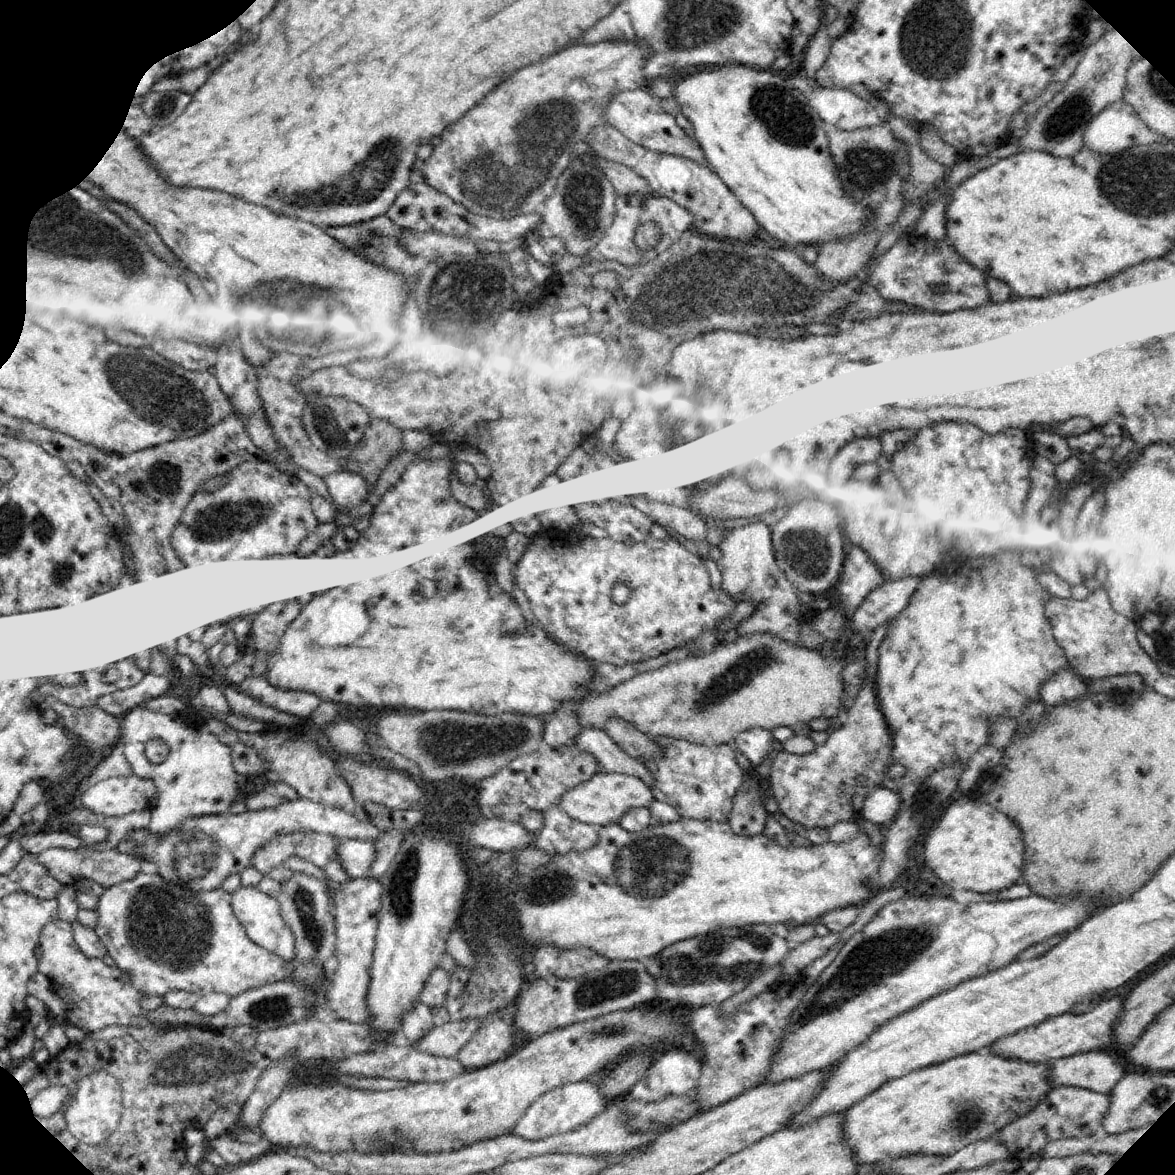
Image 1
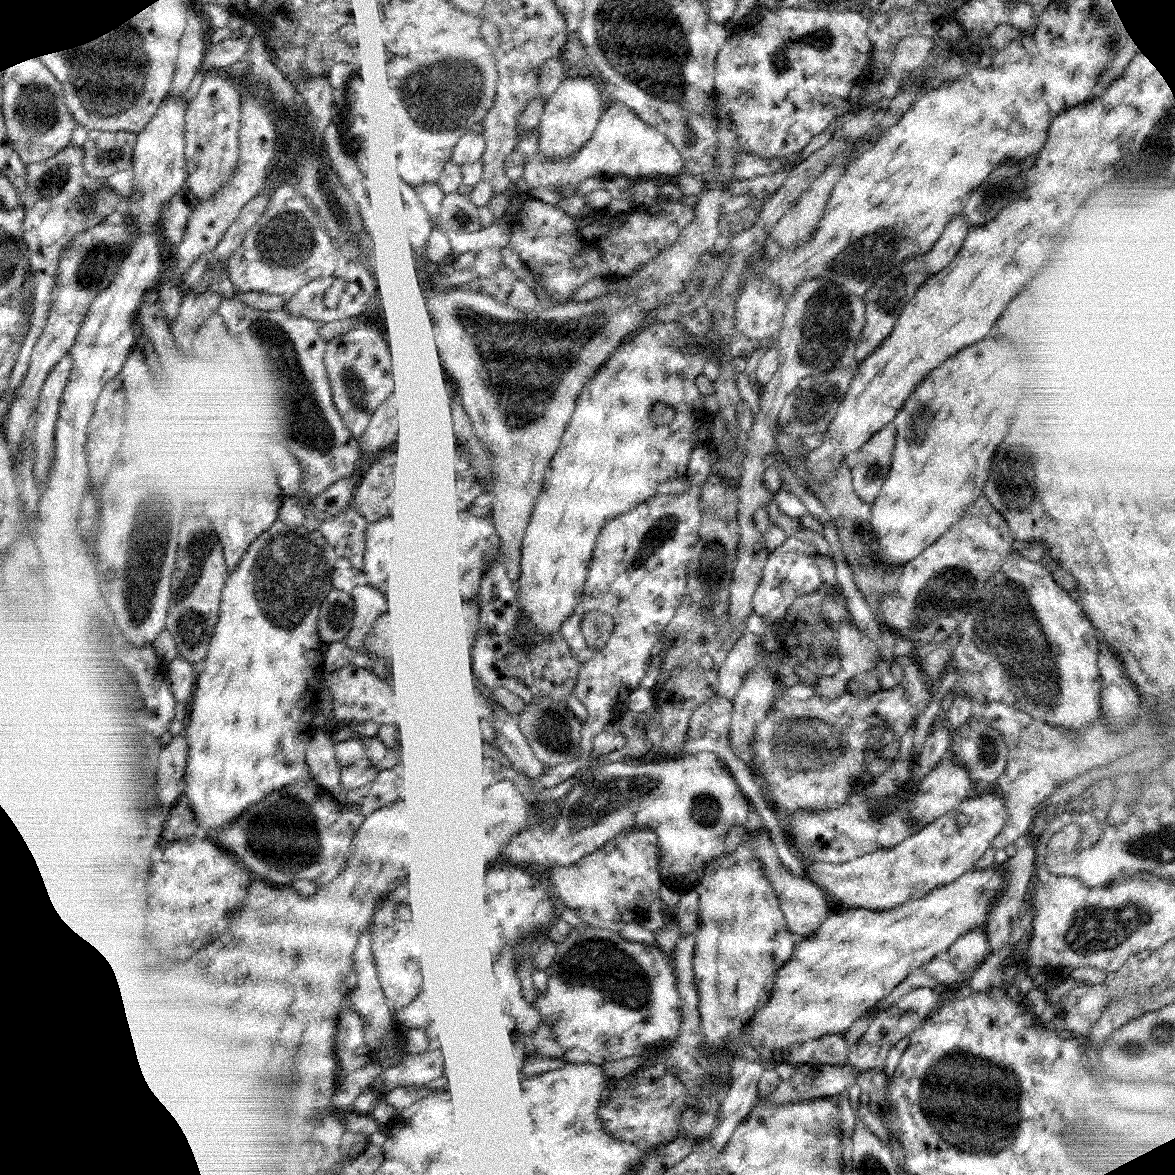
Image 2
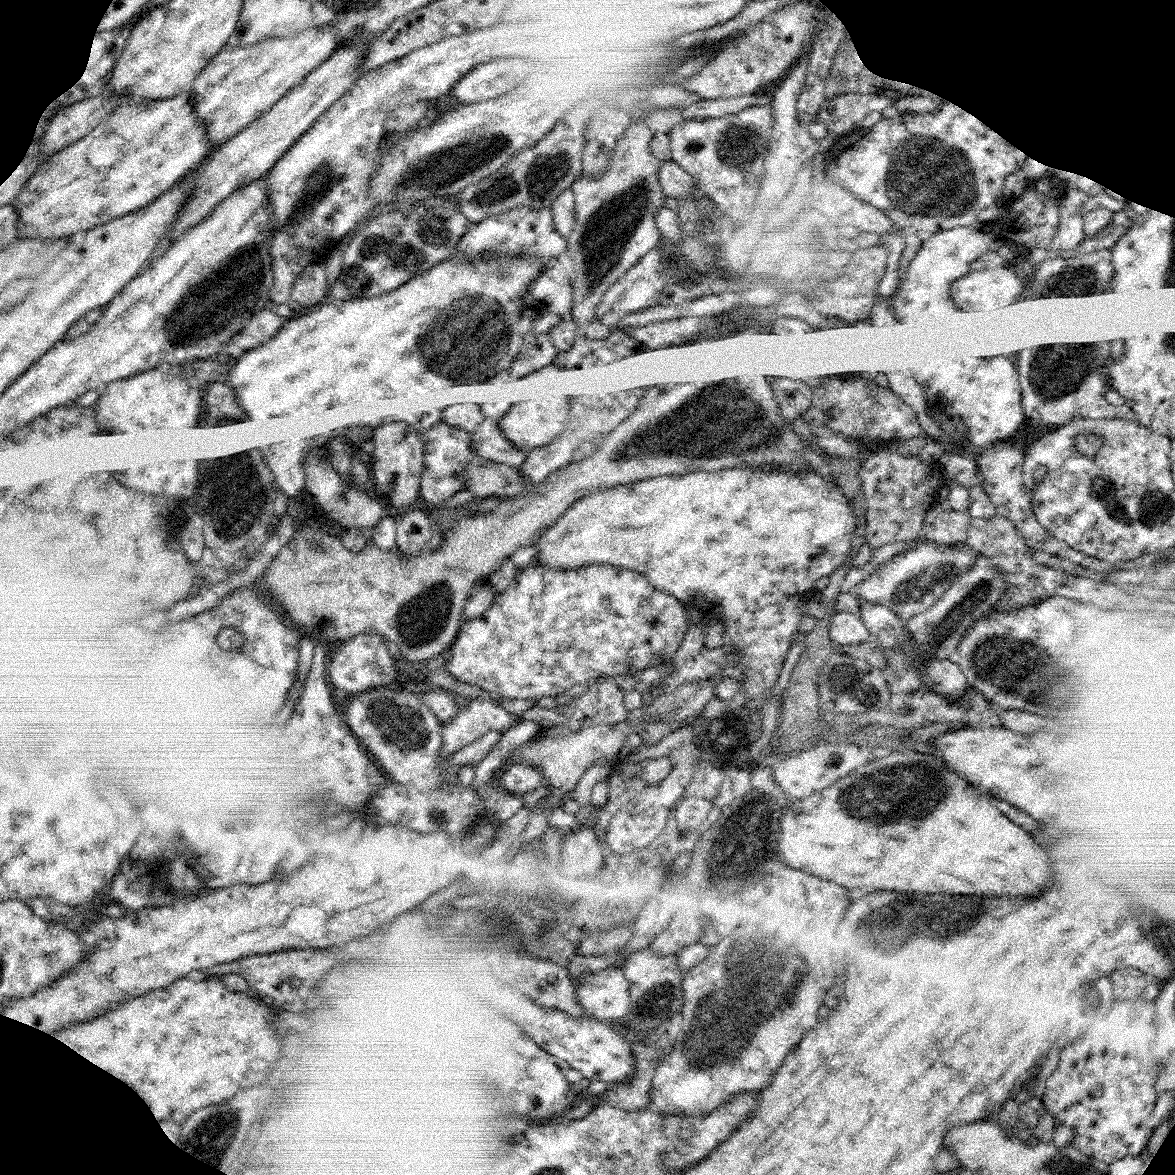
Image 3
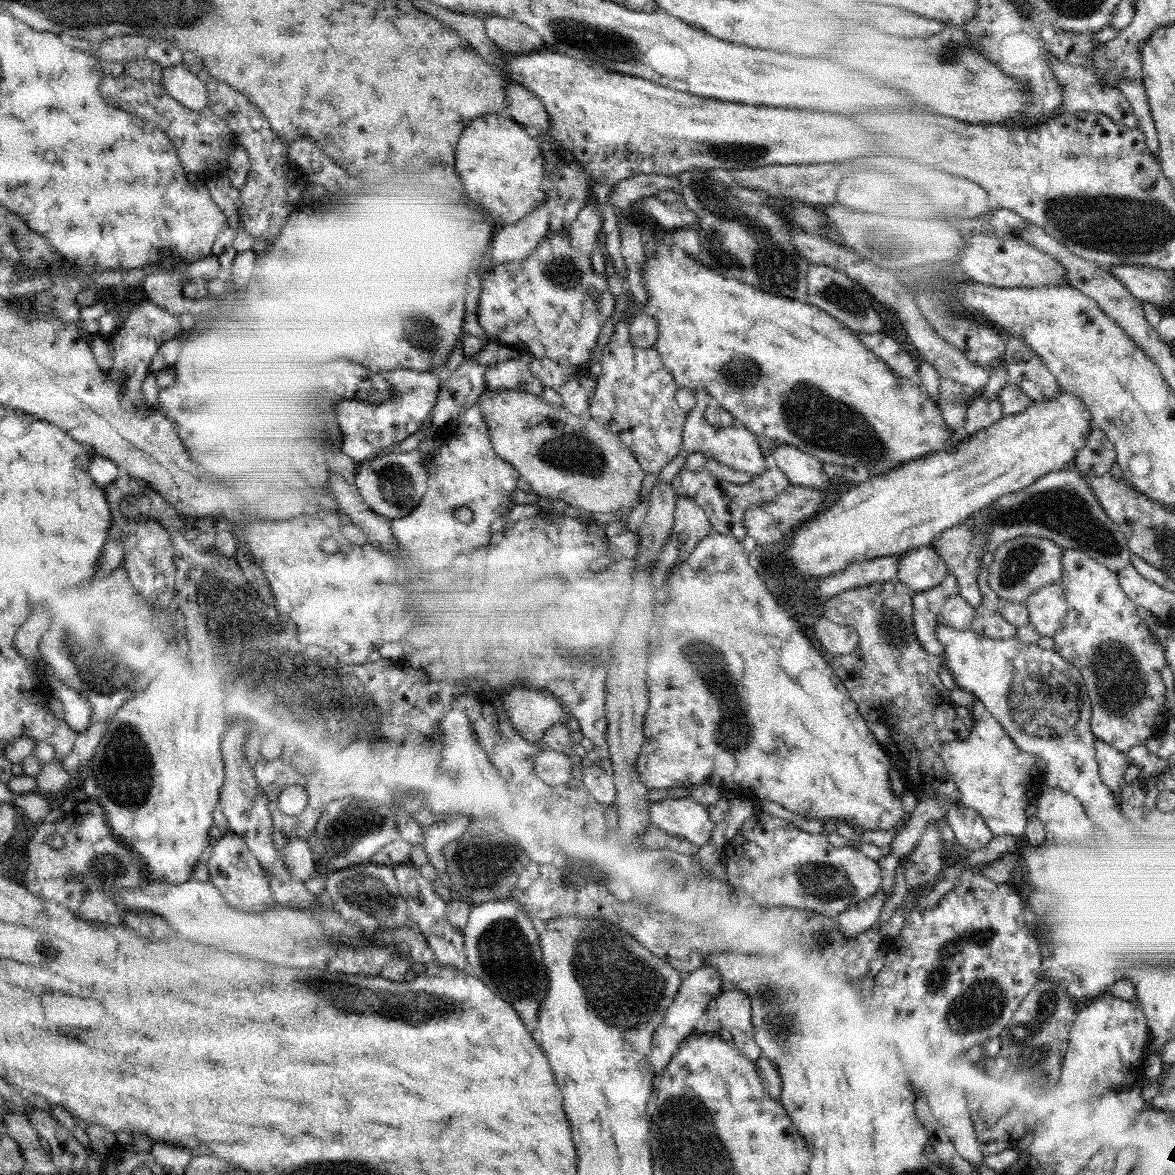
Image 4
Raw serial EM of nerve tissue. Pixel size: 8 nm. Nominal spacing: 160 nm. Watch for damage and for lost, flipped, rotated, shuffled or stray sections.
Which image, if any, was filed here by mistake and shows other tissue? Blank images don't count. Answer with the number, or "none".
none

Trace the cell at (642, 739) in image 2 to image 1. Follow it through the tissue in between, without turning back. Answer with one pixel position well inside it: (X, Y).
(686, 524)

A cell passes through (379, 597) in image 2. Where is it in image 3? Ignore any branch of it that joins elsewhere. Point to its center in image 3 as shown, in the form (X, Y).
(488, 441)

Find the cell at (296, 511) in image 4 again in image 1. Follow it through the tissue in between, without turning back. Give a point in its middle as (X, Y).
(864, 450)

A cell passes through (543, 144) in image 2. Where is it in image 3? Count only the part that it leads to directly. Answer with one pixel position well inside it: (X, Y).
(998, 289)

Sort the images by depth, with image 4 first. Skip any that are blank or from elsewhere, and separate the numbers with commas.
4, 1, 3, 2

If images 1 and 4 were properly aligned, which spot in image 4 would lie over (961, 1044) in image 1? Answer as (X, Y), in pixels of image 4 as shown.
(644, 19)

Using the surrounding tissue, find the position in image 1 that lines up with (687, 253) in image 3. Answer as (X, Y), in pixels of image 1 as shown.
(425, 885)

